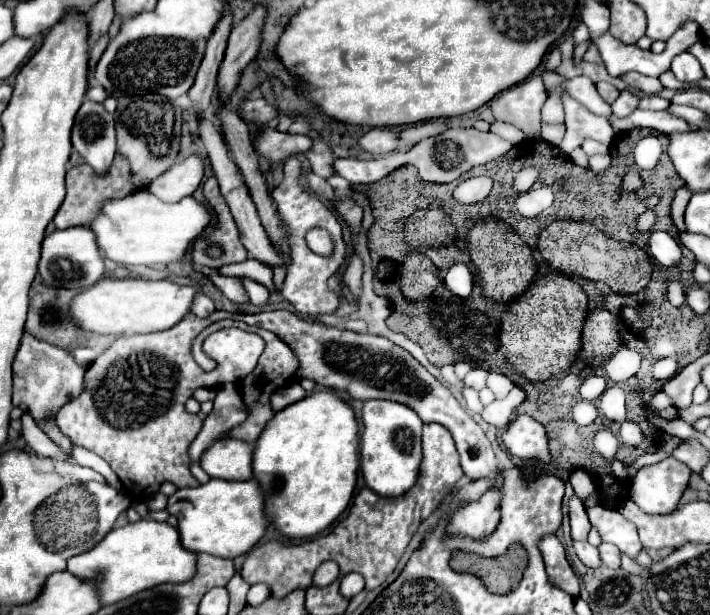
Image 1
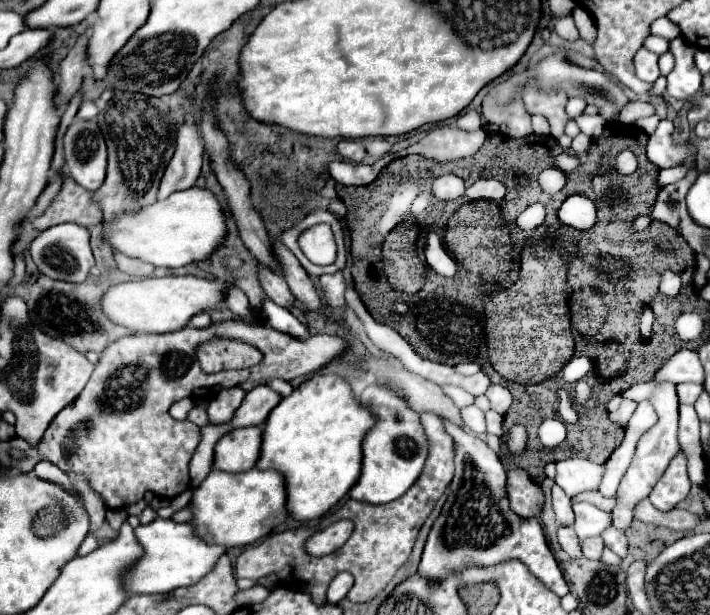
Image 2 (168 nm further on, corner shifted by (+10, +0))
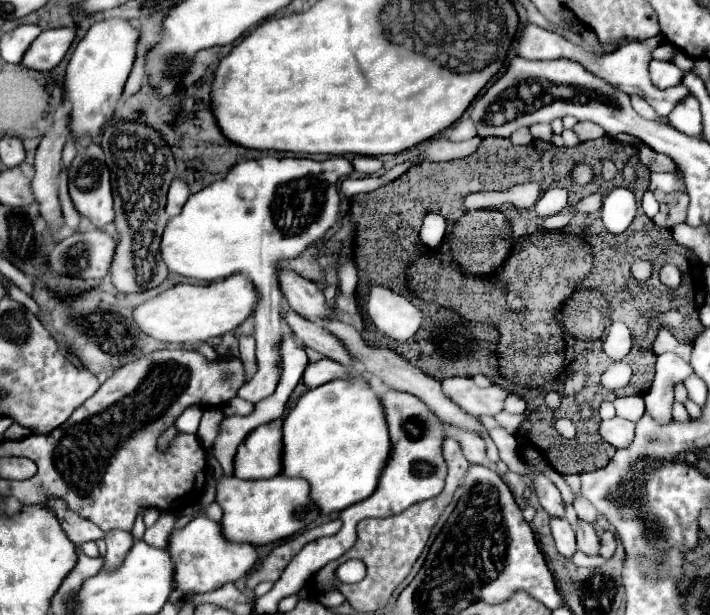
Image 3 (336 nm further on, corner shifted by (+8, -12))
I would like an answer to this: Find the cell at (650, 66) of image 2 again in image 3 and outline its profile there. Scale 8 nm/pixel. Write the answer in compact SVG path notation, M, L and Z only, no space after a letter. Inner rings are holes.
M652 60L650 62L650 76L652 76L652 84L656 88L670 88L682 82L684 72L666 60Z

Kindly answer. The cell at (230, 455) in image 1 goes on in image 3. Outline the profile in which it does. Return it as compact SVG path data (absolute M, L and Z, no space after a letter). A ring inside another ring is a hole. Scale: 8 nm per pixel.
M282 418L252 430L234 458L234 476L258 480L280 474L280 432Z

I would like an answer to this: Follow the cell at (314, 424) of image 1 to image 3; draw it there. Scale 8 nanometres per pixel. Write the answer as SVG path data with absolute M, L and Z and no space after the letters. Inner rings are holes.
M362 376L340 378L308 390L284 420L284 470L286 476L298 476L310 482L312 502L322 514L340 512L356 502L366 500L378 488L382 468L390 456L390 434L380 394L372 390Z

